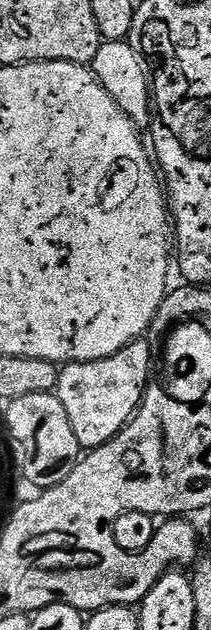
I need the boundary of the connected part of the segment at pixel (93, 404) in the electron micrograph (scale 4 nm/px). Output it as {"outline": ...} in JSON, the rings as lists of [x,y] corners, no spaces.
{"outline":[[[146,338],[133,340],[128,346],[124,346],[124,350],[116,350],[116,354],[108,358],[100,358],[96,362],[68,364],[59,371],[56,395],[68,414],[68,422],[72,422],[72,434],[76,434],[76,442],[80,442],[82,449],[99,448],[122,433],[126,423],[141,406],[142,395],[146,393],[151,375],[152,344]]]}

